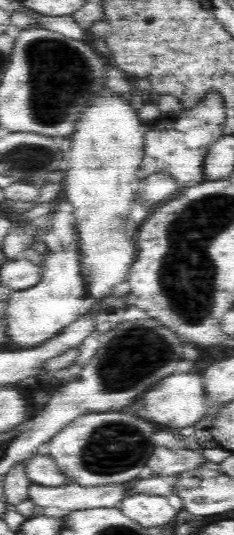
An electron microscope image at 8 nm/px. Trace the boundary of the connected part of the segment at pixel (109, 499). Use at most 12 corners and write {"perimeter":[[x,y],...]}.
{"perimeter":[[133,482],[103,486],[32,483],[29,499],[69,512],[115,507]]}

